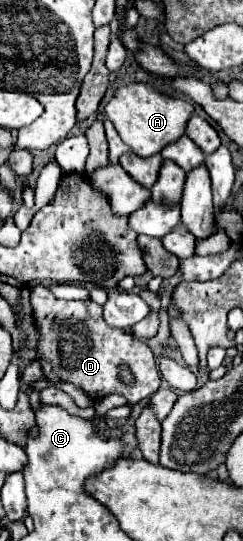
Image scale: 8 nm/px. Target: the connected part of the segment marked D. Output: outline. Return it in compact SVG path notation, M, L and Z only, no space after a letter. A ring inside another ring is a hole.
M36 285L30 293L30 305L34 311L34 323L40 333L40 339L36 347L38 357L22 371L22 381L26 385L38 379L46 379L42 371L42 363L50 363L62 383L72 383L80 387L94 401L106 395L118 393L126 397L128 405L134 405L160 389L162 379L156 369L154 351L142 339L132 337L130 331L110 327L104 321L102 309L98 311L98 307L92 301L84 301L84 303L64 301L64 299L54 297L50 289ZM76 323L78 327L72 327ZM120 363L128 363L128 367L132 369L136 377L136 383L132 387L122 385L118 381Z

